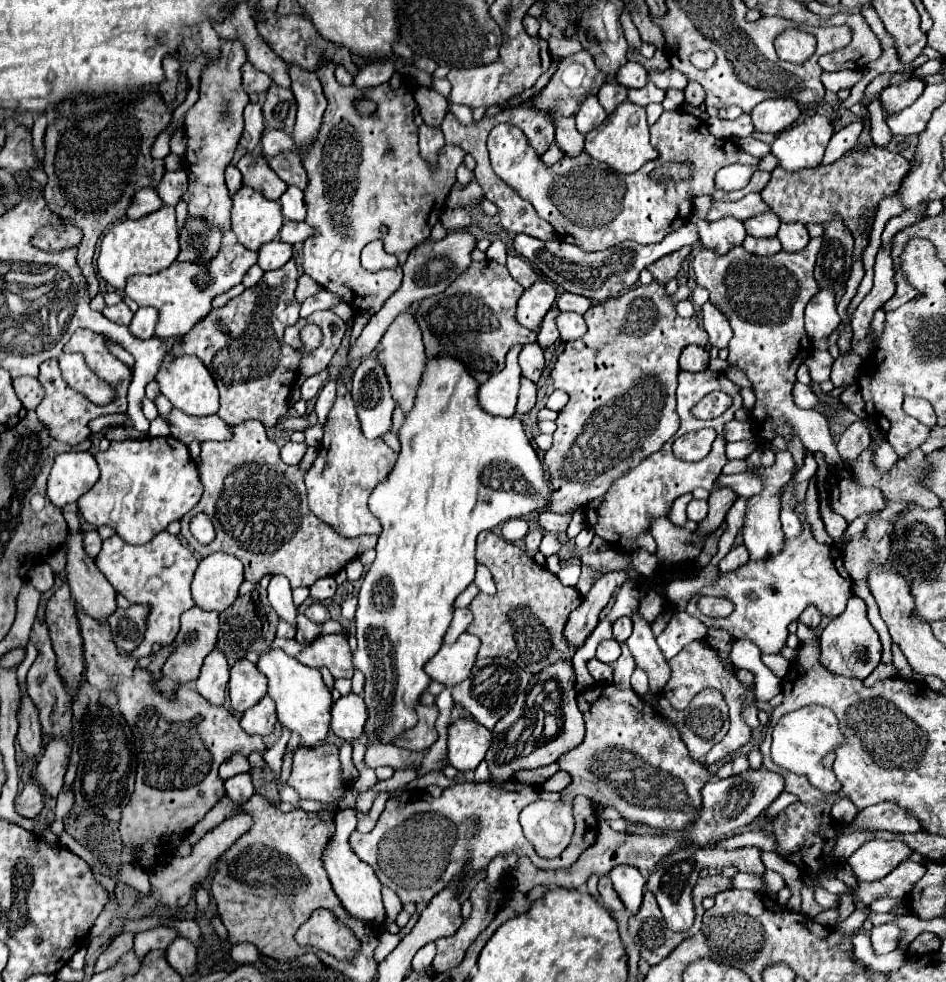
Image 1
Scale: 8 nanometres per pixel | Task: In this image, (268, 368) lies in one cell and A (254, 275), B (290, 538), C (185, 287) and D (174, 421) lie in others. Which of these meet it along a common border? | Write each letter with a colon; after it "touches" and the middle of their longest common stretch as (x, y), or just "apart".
A: touches (257, 281)
B: touches (250, 419)
C: touches (196, 324)
D: touches (222, 420)

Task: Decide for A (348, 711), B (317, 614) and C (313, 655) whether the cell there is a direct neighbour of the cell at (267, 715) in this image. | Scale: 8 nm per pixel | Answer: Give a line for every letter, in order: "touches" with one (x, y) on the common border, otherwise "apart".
A: apart
B: apart
C: apart

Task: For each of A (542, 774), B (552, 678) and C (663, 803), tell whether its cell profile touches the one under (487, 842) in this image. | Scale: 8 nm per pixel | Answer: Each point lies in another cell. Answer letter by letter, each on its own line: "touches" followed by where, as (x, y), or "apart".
A: touches (526, 782)
B: touches (501, 784)
C: touches (583, 795)

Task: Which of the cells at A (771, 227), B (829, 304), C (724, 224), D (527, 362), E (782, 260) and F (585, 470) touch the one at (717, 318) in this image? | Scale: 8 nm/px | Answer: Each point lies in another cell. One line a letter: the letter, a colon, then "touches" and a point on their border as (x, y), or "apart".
A: apart
B: apart
C: apart
D: apart
E: touches (725, 318)
F: touches (706, 332)

